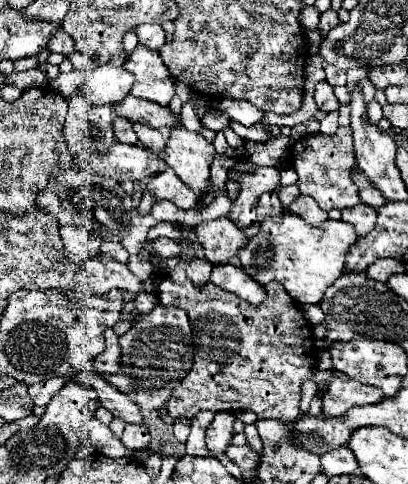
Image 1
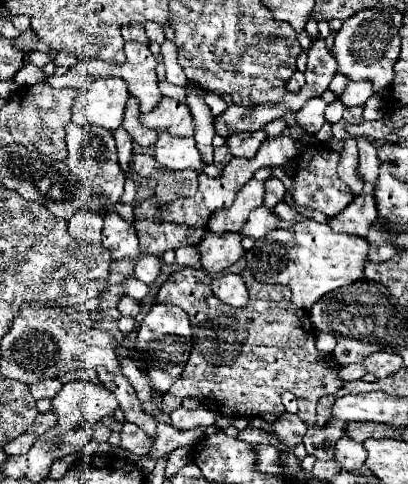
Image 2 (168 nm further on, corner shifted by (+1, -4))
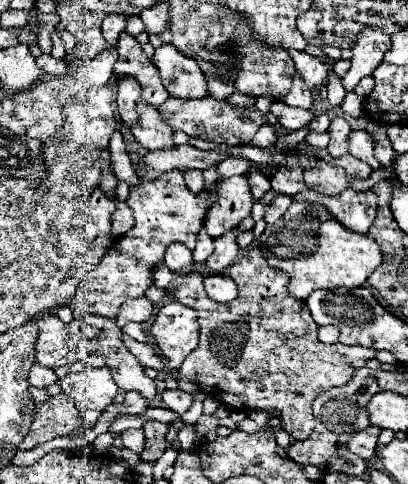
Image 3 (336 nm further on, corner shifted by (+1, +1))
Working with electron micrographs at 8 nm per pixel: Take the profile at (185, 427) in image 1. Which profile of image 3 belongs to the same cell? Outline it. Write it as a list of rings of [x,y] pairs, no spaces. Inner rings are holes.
[[[165,390],[163,392],[163,402],[165,402],[165,406],[169,408],[169,410],[173,410],[173,412],[177,412],[179,416],[183,416],[189,408],[191,408],[191,404],[193,404],[193,398],[187,394],[187,392],[183,392],[183,390]]]

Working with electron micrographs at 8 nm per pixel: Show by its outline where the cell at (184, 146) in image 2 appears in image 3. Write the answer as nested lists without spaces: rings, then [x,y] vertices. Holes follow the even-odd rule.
[[[139,100],[137,102],[137,112],[139,112],[139,124],[133,126],[131,132],[145,150],[175,148],[173,130],[163,120],[159,120],[159,112],[157,112],[155,106]]]

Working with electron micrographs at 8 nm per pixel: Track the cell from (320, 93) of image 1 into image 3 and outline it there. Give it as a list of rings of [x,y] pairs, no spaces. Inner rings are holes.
[[[275,102],[271,106],[271,112],[277,116],[279,124],[289,128],[289,130],[301,130],[301,128],[309,126],[315,120],[315,112],[313,110],[293,108],[293,106],[287,106],[285,102]]]

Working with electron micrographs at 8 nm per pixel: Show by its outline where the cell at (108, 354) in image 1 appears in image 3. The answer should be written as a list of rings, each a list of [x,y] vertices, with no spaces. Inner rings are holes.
[[[145,422],[143,426],[143,432],[145,432],[145,450],[143,454],[139,456],[141,462],[149,462],[153,464],[163,452],[165,452],[165,436],[167,436],[167,426],[161,424],[161,422]]]

